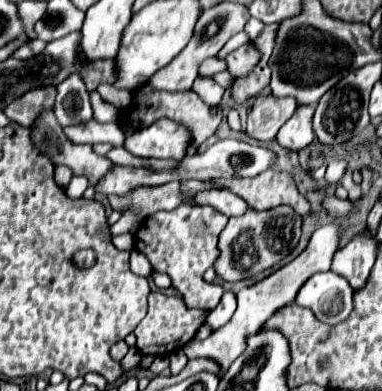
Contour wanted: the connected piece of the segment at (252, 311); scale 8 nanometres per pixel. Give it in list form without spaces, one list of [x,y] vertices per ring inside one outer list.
[[[327,224],[327,226],[321,226],[313,232],[311,240],[309,240],[309,246],[289,264],[285,264],[283,268],[279,268],[277,272],[269,274],[267,278],[255,282],[253,286],[245,286],[239,290],[237,294],[237,310],[233,314],[233,318],[227,322],[227,326],[221,326],[219,330],[215,330],[207,340],[199,340],[199,338],[193,338],[191,342],[187,342],[185,346],[185,356],[189,360],[193,358],[211,358],[215,360],[221,370],[225,372],[231,362],[235,358],[239,358],[239,354],[243,354],[243,350],[247,348],[247,338],[255,332],[259,332],[259,328],[263,326],[263,322],[281,306],[293,302],[297,290],[301,288],[301,284],[315,272],[325,272],[329,270],[331,266],[331,258],[333,258],[333,252],[337,250],[339,246],[339,238],[337,238],[337,232],[339,228],[333,226],[333,224]]]

